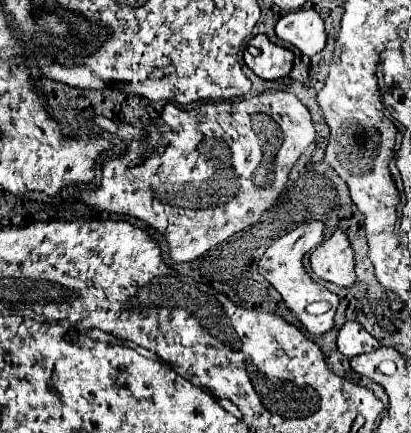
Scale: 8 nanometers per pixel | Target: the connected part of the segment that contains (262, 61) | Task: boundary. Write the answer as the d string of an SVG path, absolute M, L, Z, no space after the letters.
M258 34L254 36L250 42L250 46L260 48L260 56L252 56L248 52L244 52L244 62L246 66L264 80L276 80L276 78L284 78L290 74L292 64L294 64L294 54L278 44L272 44L268 40L266 34Z

